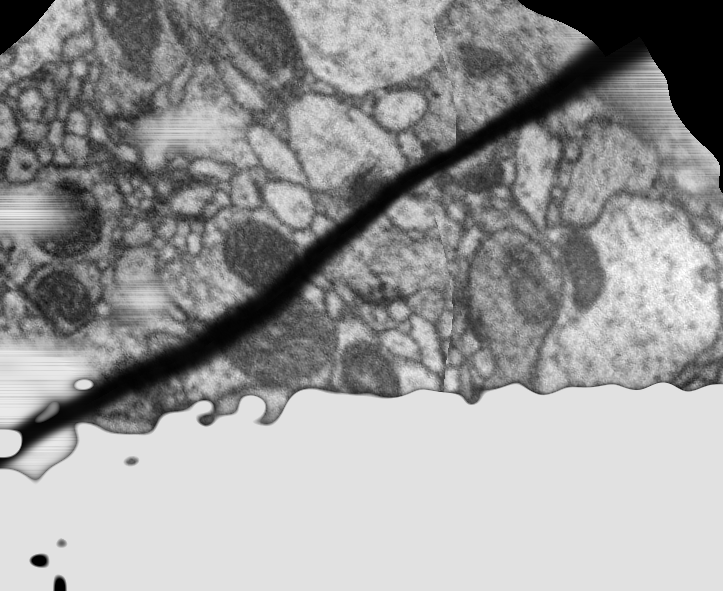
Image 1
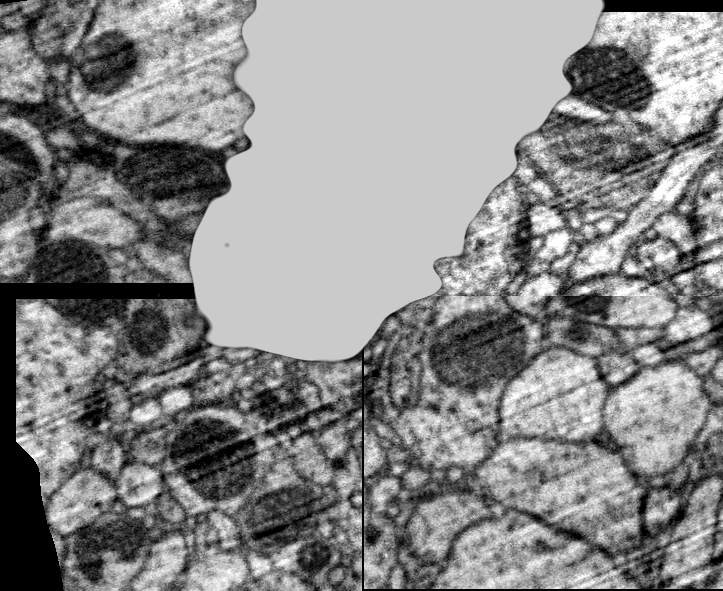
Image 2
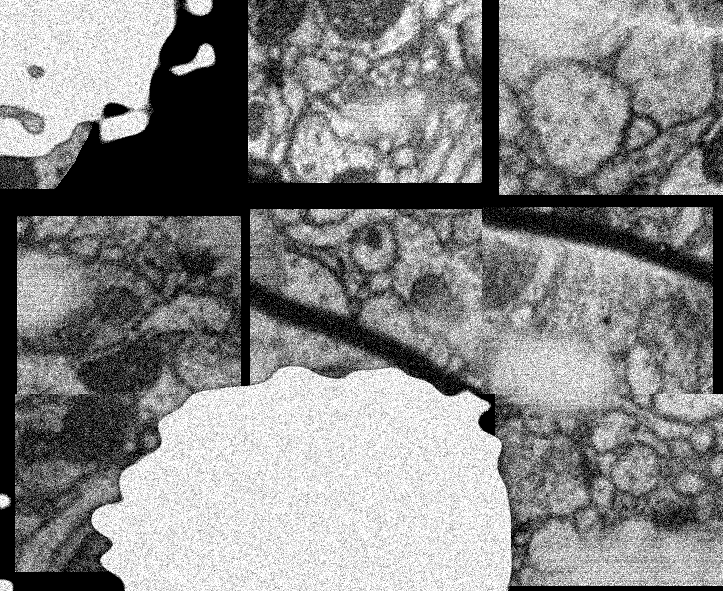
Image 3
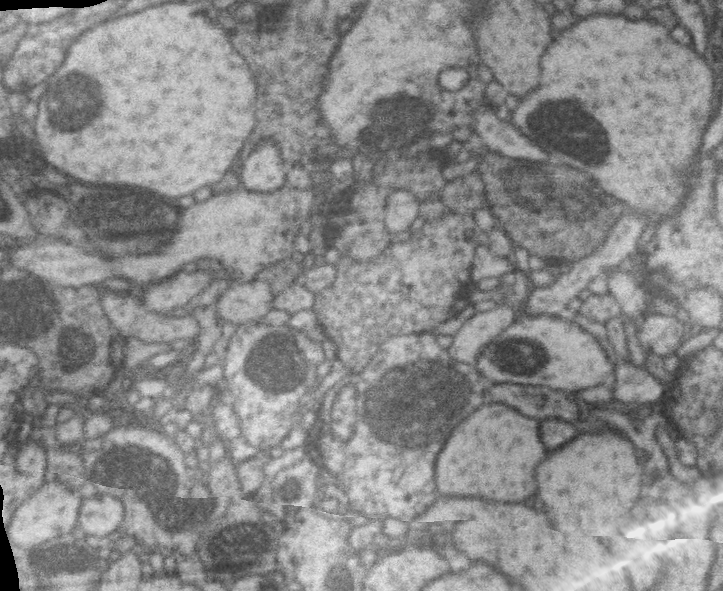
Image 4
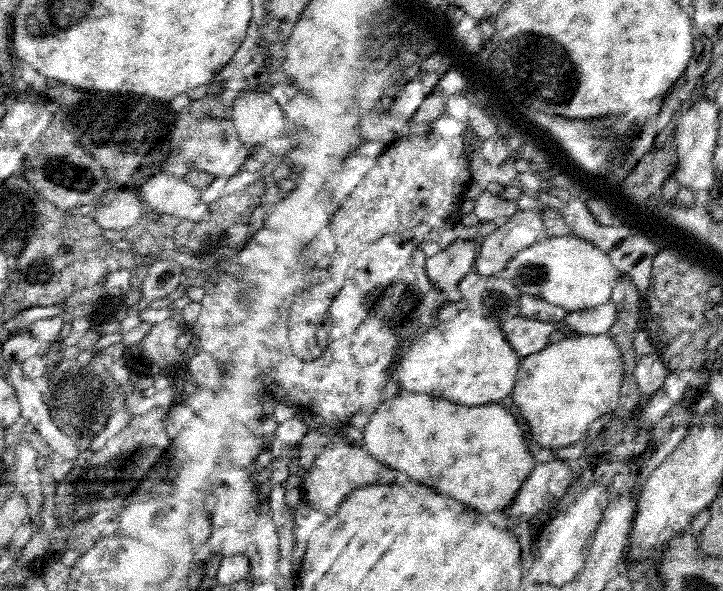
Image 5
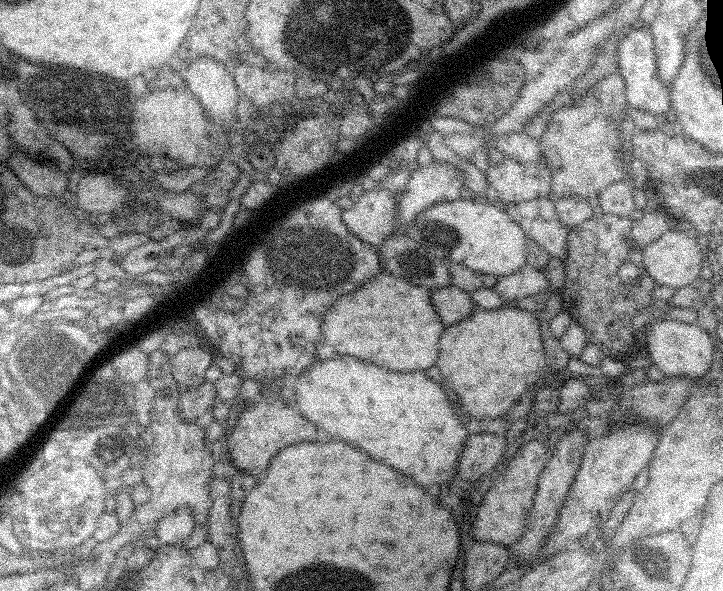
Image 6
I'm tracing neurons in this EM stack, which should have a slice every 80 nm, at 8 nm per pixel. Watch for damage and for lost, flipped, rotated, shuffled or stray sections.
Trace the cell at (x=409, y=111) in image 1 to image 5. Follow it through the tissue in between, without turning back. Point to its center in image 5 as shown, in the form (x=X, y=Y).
(x=260, y=121)

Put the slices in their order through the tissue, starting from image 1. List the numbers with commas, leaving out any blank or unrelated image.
1, 3, 4, 2, 6, 5

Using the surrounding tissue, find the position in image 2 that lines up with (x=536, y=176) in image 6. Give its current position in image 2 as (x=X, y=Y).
(x=683, y=245)

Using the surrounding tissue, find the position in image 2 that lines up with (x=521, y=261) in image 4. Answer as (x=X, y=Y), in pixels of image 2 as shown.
(x=573, y=215)

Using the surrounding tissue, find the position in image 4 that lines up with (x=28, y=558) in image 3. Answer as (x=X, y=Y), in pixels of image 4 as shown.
(x=160, y=268)

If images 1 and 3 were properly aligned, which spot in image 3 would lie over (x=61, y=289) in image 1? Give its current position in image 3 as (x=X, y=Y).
(x=290, y=9)

